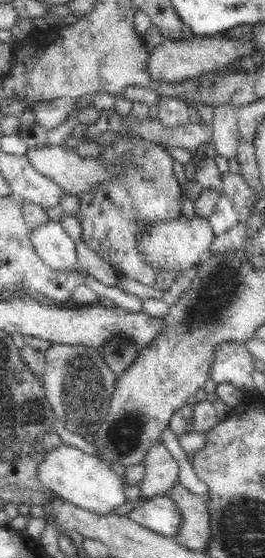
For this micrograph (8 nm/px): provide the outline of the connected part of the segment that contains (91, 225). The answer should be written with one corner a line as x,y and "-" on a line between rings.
125,138
117,144
108,146
108,149
102,154
104,160
115,160
115,156
132,152
138,164
142,164
142,173
129,173
126,177
121,177
108,185
98,186
94,191
80,195
80,213
78,218
82,225
82,238
86,245
94,250
105,262
115,269
115,273
134,278
139,282
157,289
166,289
174,281
174,276
167,271
155,271
155,269
145,265
141,257
135,251
134,241
137,240
137,234
141,232
143,224
154,221
163,221
170,217
180,216
181,211
181,192
179,183
173,174
172,163
175,161
167,152
168,148
162,145
154,144
145,138

